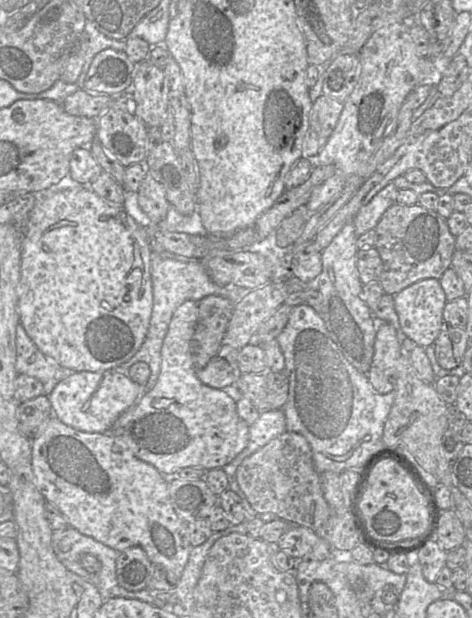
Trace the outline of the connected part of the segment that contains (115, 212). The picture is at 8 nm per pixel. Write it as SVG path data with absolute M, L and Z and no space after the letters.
M88 186L36 193L36 202L29 211L21 232L21 279L18 296L20 324L47 357L74 372L104 372L128 362L142 346L150 324L153 307L151 252L145 228L137 224L123 206L105 201Z

